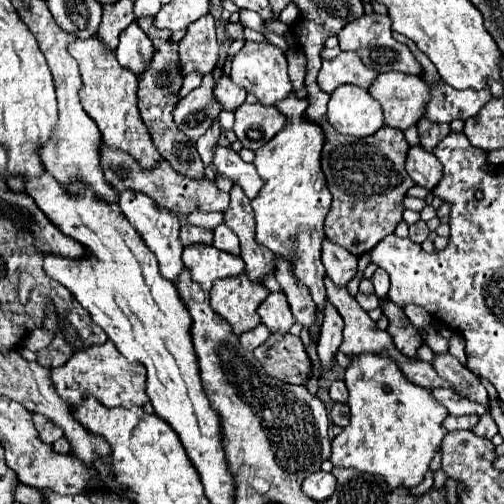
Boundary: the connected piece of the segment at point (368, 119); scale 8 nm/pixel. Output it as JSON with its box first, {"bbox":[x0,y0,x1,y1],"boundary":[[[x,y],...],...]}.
{"bbox":[327,83,383,137],"boundary":[[[345,83],[331,93],[327,121],[343,135],[367,137],[383,127],[383,111],[367,89]]]}

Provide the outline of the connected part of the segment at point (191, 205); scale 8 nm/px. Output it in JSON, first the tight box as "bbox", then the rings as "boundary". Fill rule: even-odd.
{"bbox":[103,145,229,215],"boundary":[[[103,145],[103,169],[105,169],[105,177],[107,181],[117,189],[135,189],[139,193],[145,193],[149,197],[153,197],[153,201],[157,201],[161,207],[173,211],[173,213],[183,213],[189,215],[193,211],[223,211],[229,205],[229,193],[223,193],[215,187],[213,181],[203,179],[203,181],[187,181],[187,177],[183,177],[181,173],[175,173],[175,169],[171,169],[171,165],[157,165],[155,169],[141,169],[139,165],[135,165],[135,161],[131,161],[131,157],[127,157],[127,153],[119,153],[117,149],[107,149],[107,145]]]}

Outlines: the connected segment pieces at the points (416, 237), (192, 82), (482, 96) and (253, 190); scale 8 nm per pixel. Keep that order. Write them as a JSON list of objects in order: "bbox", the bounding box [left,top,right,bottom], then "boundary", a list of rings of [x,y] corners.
[{"bbox":[409,221,429,243],"boundary":[[[417,221],[409,227],[409,239],[415,241],[415,243],[423,243],[425,239],[429,237],[429,229],[427,229],[427,223],[425,221]]]},{"bbox":[179,73,201,99],"boundary":[[[191,73],[183,79],[183,85],[181,85],[181,91],[179,91],[179,99],[183,99],[189,91],[197,89],[201,85],[201,75],[199,73]]]},{"bbox":[421,81,491,123],"boundary":[[[445,81],[429,85],[431,99],[425,105],[425,113],[421,119],[427,119],[431,123],[451,123],[455,119],[467,121],[469,117],[475,117],[479,109],[489,103],[491,91],[475,91],[475,89],[455,89],[447,85]]]},{"bbox":[213,145,263,199],"boundary":[[[215,145],[213,147],[213,169],[227,177],[231,183],[239,185],[249,199],[253,199],[259,189],[263,187],[263,181],[259,179],[255,167],[251,163],[245,163],[239,153],[235,153],[231,147]]]}]

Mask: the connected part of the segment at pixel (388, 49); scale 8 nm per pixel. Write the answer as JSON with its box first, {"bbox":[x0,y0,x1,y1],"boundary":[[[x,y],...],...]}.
{"bbox":[339,15,421,75],"boundary":[[[361,15],[359,19],[347,23],[339,37],[339,47],[341,51],[353,51],[361,57],[361,61],[375,69],[375,71],[401,71],[401,73],[411,73],[411,75],[419,75],[421,73],[421,65],[417,63],[417,59],[413,57],[413,53],[409,51],[407,45],[399,43],[393,39],[391,35],[391,19],[387,15]]]}

